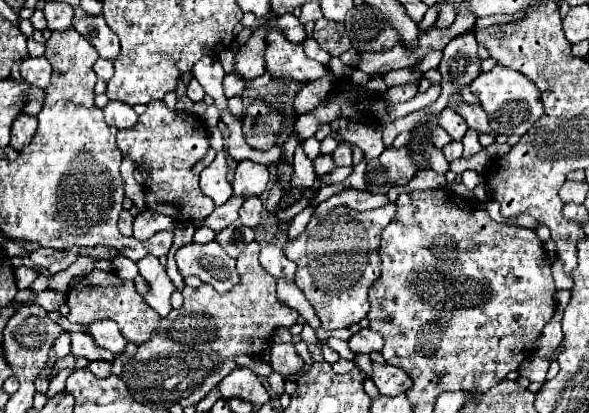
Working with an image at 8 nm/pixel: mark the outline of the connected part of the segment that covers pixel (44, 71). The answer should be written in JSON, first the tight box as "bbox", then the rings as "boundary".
{"bbox":[20,56,52,90],"boundary":[[[44,56],[28,58],[28,60],[24,60],[24,64],[20,64],[20,74],[28,84],[44,90],[50,84],[52,66]]]}

